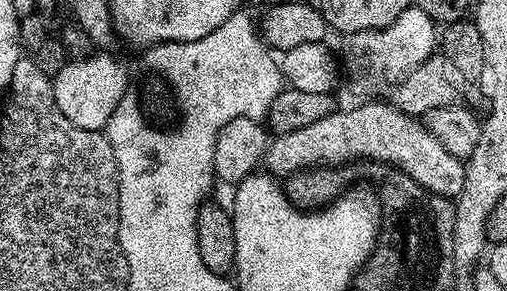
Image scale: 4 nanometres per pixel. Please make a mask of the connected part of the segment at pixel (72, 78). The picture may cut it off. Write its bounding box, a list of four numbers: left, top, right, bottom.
[51,52,129,130]

